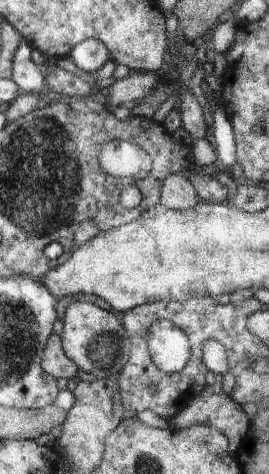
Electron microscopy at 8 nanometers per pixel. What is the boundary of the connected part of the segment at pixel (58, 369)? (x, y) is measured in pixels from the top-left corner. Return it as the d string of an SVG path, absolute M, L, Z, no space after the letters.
M58 334L48 338L42 366L45 372L56 379L64 377L69 380L75 378L78 373L78 364L63 350L62 337Z

